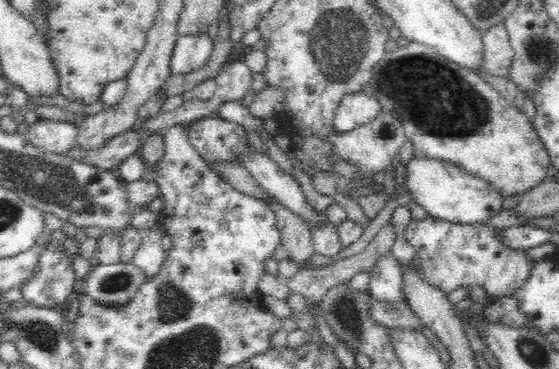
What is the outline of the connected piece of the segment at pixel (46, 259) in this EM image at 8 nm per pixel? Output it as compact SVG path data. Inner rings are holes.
M50 241L39 254L37 269L22 286L23 300L39 307L67 303L79 284L74 277L73 264Z

